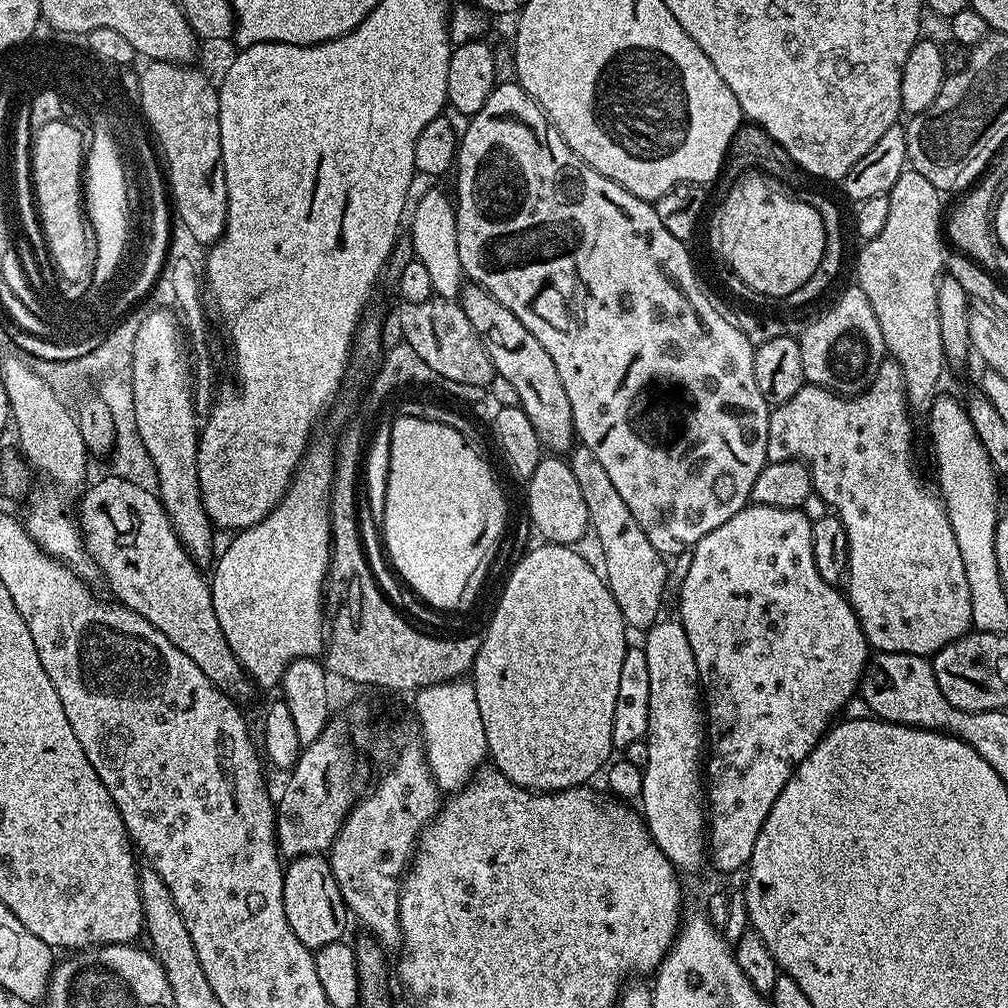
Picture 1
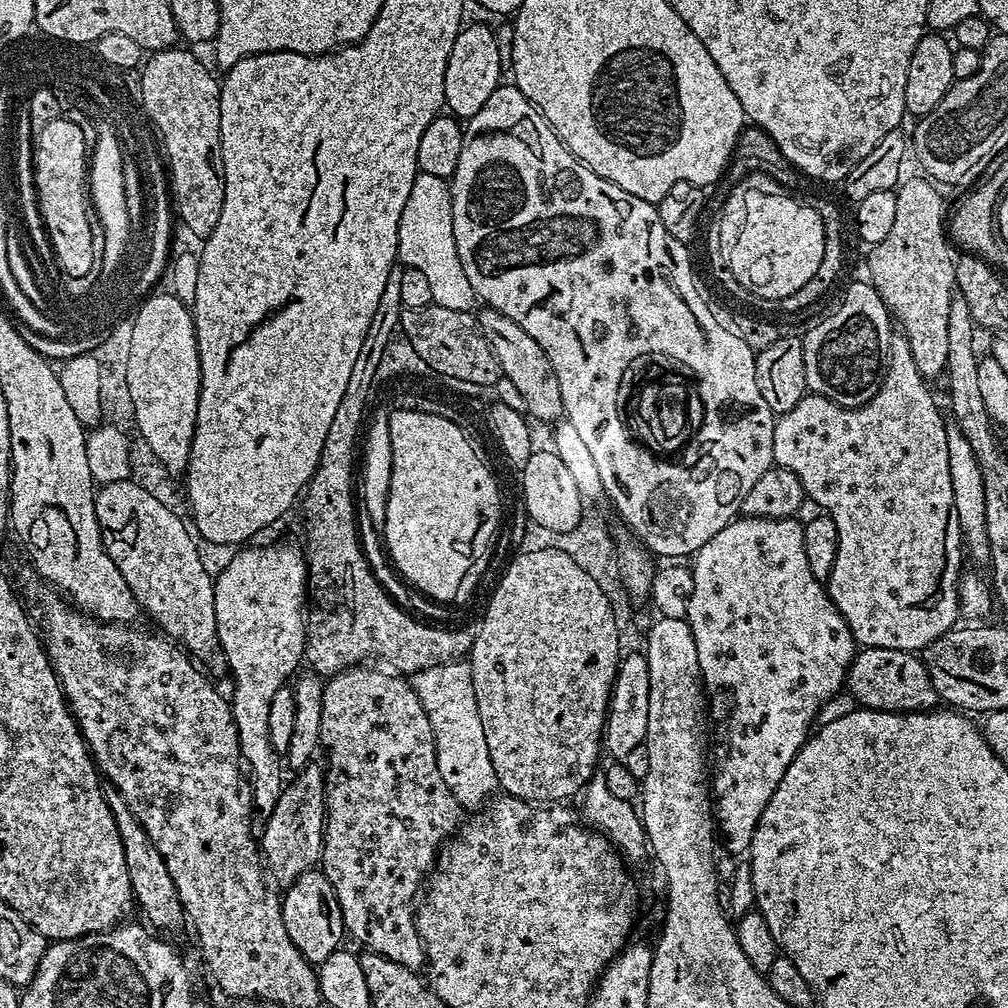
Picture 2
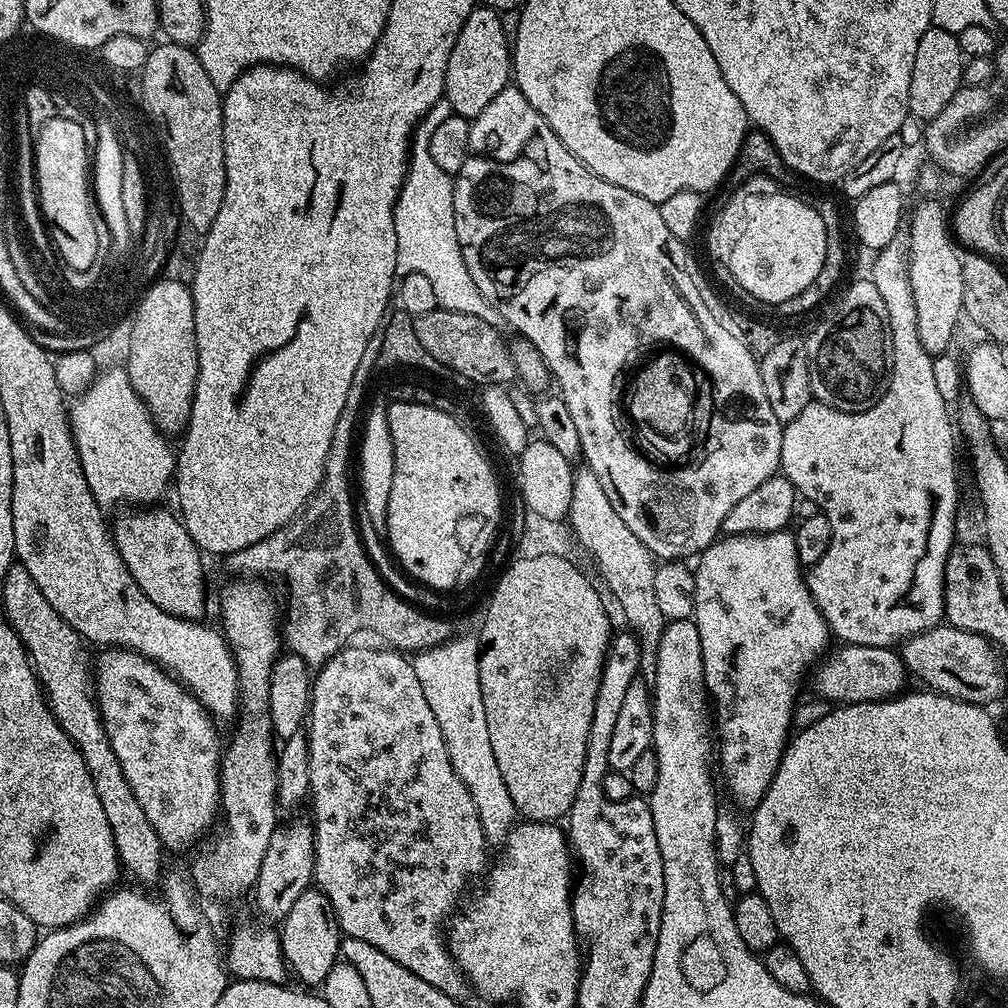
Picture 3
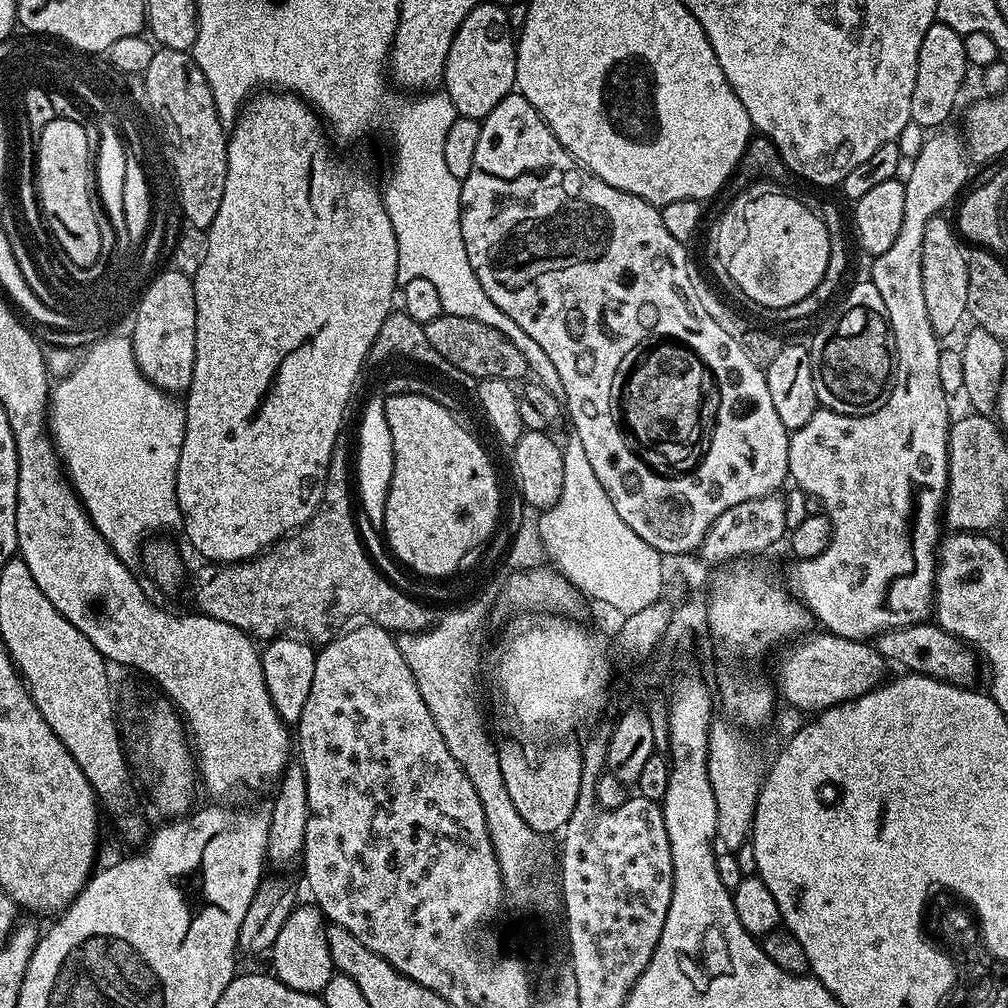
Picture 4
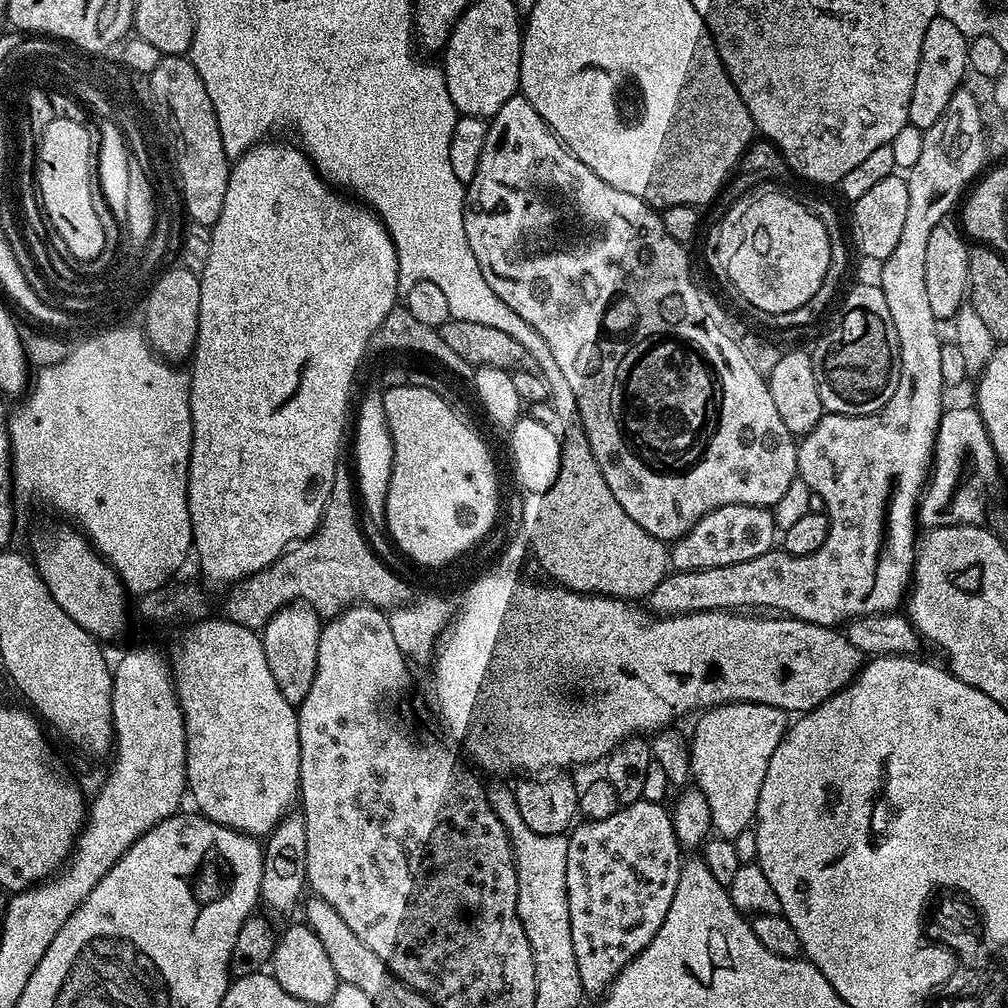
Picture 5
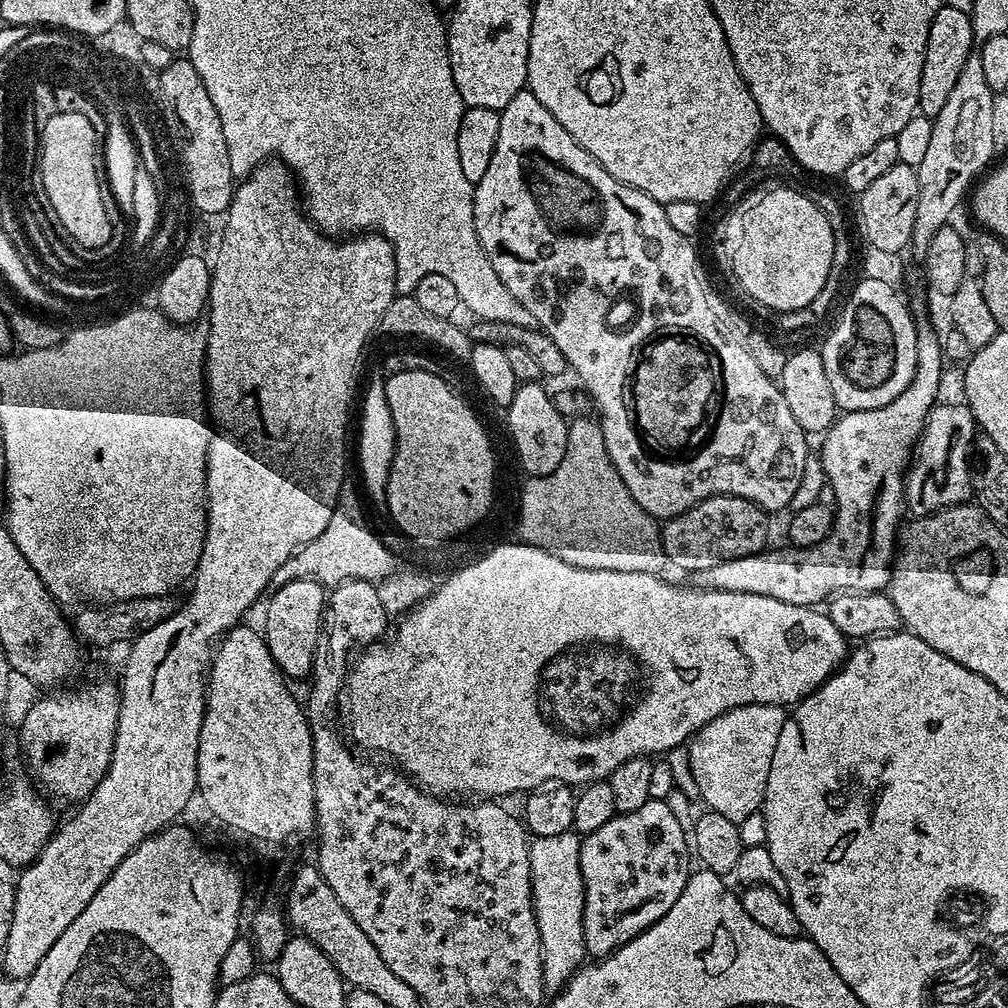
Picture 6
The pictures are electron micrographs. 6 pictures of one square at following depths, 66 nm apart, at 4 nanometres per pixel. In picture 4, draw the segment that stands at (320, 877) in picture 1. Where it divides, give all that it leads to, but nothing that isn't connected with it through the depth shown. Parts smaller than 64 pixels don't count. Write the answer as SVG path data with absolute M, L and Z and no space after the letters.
M301 903L292 909L290 918L282 926L278 938L274 938L274 946L270 953L271 971L290 990L323 993L326 982L334 974L334 965L328 949L328 924L326 917L315 903Z

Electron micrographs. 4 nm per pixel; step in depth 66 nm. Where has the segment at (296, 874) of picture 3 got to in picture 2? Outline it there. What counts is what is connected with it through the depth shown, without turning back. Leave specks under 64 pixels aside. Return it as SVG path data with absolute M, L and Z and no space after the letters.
M316 762L305 765L292 777L293 780L283 785L278 802L272 812L267 813L264 824L264 833L261 831L258 836L258 847L262 853L263 863L266 865L266 872L273 881L280 883L280 886L293 884L304 872L313 871L320 864L320 851L324 849L324 821L326 819L326 772Z

